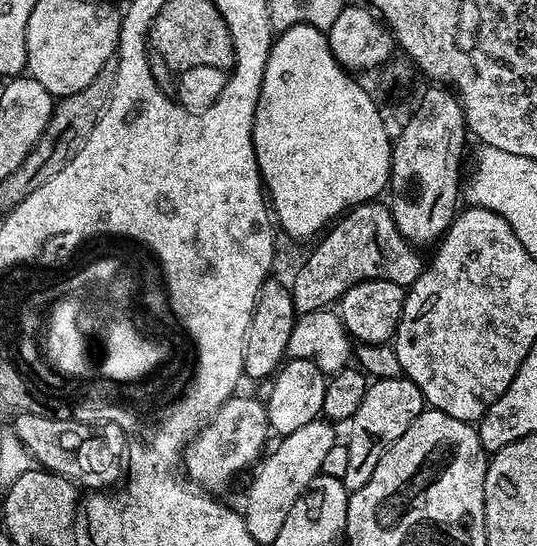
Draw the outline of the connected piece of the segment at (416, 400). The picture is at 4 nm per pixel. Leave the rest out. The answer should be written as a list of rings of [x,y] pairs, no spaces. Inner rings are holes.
[[[406,376],[368,383],[365,398],[361,398],[361,406],[357,406],[357,414],[353,414],[348,427],[351,429],[345,437],[349,463],[342,482],[348,494],[361,490],[361,486],[369,482],[385,450],[393,446],[393,442],[397,442],[397,438],[401,438],[401,434],[405,434],[405,430],[409,430],[411,423],[424,411],[425,401],[421,390]]]

